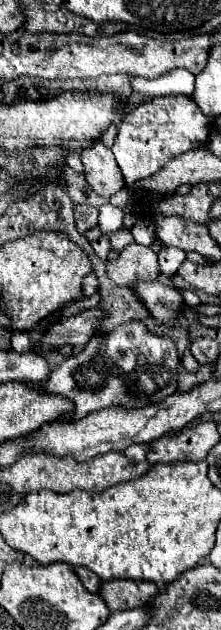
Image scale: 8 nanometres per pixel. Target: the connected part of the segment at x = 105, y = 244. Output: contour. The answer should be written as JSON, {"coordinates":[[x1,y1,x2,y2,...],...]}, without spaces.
{"coordinates":[[103,235,101,239,97,239,97,241,93,241,91,243,91,247,93,247,93,251,95,251,95,255,99,257,99,259,107,259,107,253,109,253,109,249,111,249,111,245,109,245,109,239]]}

